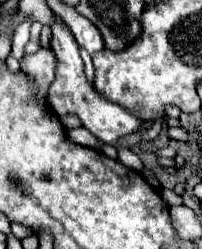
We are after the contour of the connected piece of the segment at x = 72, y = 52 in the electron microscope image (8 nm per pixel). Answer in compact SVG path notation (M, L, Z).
M53 25L53 39L51 39L51 51L55 55L55 61L57 61L57 67L55 67L55 79L49 87L49 105L51 109L61 117L61 115L77 115L83 123L85 129L89 129L99 141L107 143L107 145L113 145L118 151L118 160L123 163L129 169L135 171L141 171L141 160L139 157L131 152L131 150L124 150L119 148L117 141L119 137L123 135L129 135L129 133L135 133L139 127L141 127L141 119L135 115L135 113L129 113L125 107L121 107L119 103L113 103L109 99L105 99L101 93L95 91L95 87L87 81L85 77L85 65L83 65L83 59L79 55L79 45L75 43L73 35L59 27L59 25Z

